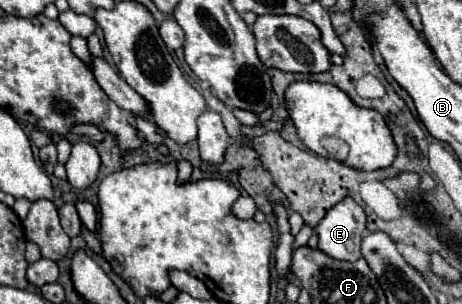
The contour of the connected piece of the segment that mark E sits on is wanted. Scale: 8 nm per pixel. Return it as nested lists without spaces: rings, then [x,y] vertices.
[[[344,198],[318,222],[318,248],[330,258],[356,262],[360,258],[360,240],[364,232],[364,210],[352,198]]]

